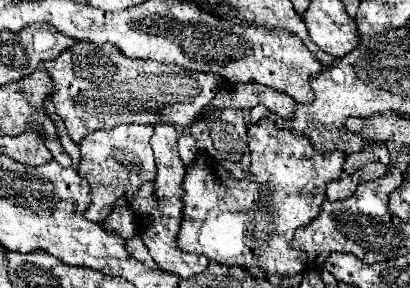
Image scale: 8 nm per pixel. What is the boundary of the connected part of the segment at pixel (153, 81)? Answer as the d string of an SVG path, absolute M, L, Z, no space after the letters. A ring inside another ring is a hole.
M79 41L66 55L45 61L44 67L54 81L52 101L58 115L64 119L68 135L78 143L82 135L96 129L112 129L122 123L172 123L192 125L198 113L214 99L226 81L214 73L190 71L186 67L162 65L154 61L126 59L118 48L106 45L92 47L89 41Z

